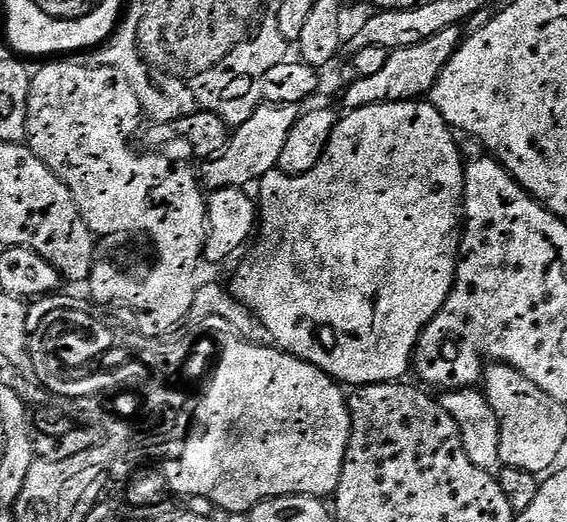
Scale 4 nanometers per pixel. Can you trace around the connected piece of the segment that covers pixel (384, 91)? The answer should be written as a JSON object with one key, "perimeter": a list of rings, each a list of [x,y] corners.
{"perimeter":[[[451,26],[422,44],[410,48],[393,50],[389,53],[386,64],[374,76],[357,77],[344,90],[345,111],[361,110],[367,106],[377,106],[380,102],[415,102],[431,95],[434,84],[450,60],[450,56],[459,48],[462,41],[460,26]]]}

